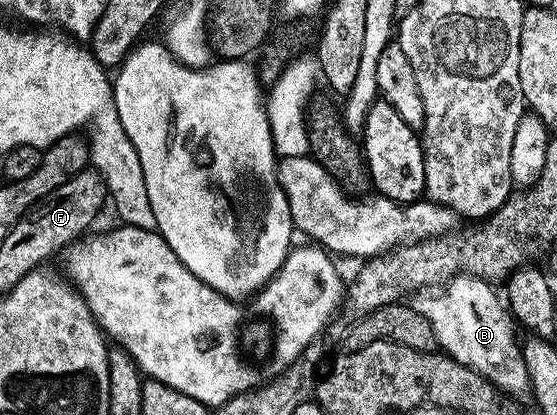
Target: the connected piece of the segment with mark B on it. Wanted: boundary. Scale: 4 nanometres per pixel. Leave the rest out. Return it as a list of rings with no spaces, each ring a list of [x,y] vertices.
[[[457,274],[443,285],[440,291],[444,292],[438,293],[437,296],[426,297],[424,301],[419,302],[418,309],[426,318],[426,322],[430,322],[437,345],[447,355],[453,356],[462,366],[485,376],[495,388],[499,388],[506,395],[513,398],[521,398],[520,396],[524,395],[527,397],[532,383],[526,370],[522,344],[519,339],[516,341],[517,329],[506,309],[505,301],[501,297],[499,300],[492,288],[495,287],[489,281],[479,280],[476,276]]]

